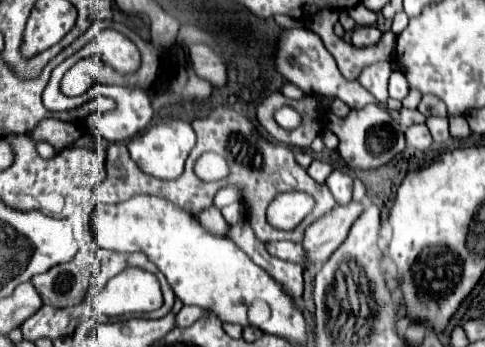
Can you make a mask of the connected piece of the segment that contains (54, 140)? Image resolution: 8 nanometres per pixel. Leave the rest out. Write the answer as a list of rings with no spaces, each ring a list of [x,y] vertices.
[[[55,118],[41,120],[39,128],[34,131],[35,136],[43,136],[41,140],[47,140],[57,150],[63,150],[67,144],[73,144],[81,136],[81,130],[75,124],[61,122]]]

